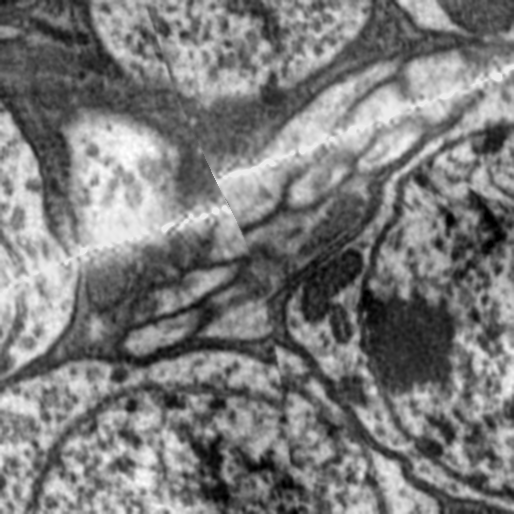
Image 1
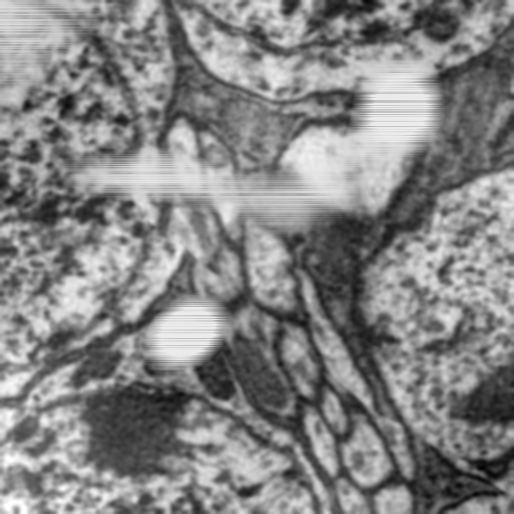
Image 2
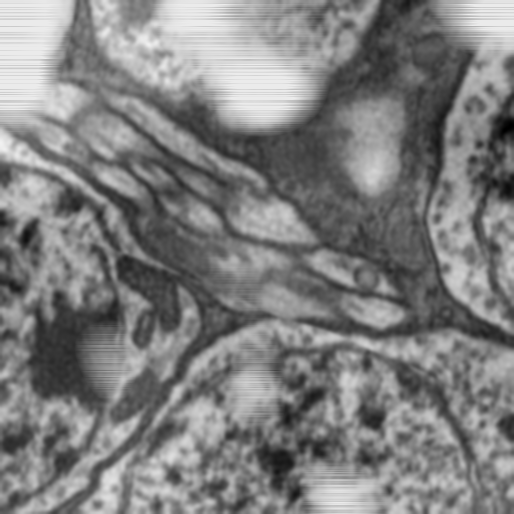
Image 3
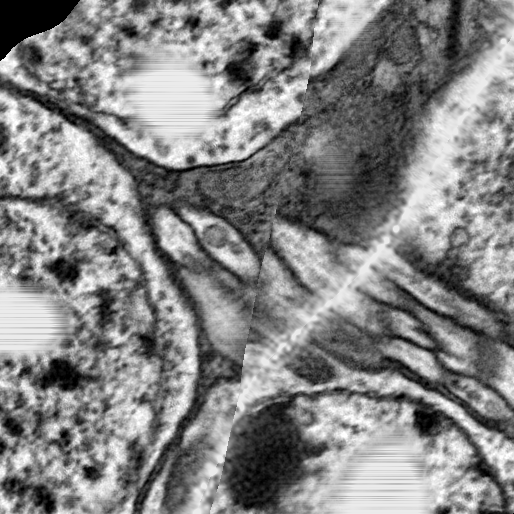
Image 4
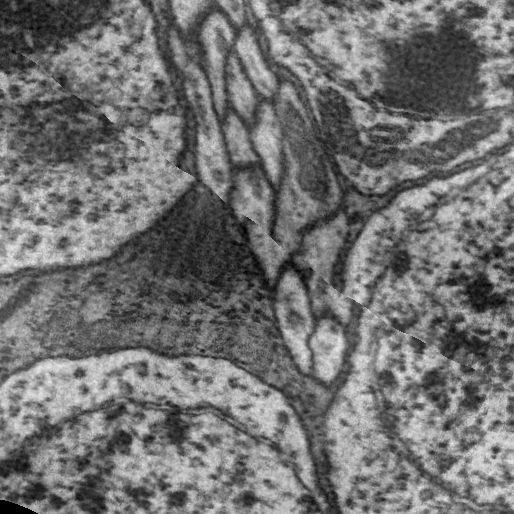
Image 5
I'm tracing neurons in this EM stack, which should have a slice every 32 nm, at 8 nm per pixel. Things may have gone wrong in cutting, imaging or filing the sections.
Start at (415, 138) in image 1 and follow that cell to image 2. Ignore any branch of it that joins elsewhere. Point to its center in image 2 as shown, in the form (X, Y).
(322, 446)

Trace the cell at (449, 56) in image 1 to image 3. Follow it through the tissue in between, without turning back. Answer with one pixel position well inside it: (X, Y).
(62, 101)

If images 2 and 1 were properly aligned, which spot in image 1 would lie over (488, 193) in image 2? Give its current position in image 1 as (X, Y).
(117, 38)

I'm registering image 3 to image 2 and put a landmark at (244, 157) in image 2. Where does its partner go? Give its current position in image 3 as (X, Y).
(367, 249)

